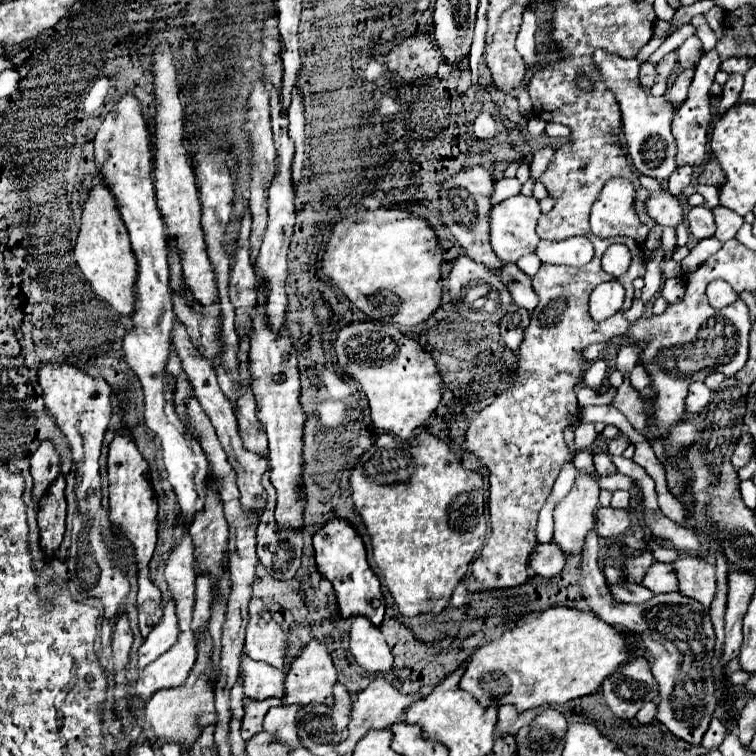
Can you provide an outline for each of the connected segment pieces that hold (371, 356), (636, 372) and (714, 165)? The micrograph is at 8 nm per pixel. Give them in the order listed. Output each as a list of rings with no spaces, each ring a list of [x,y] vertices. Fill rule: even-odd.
[[[376,320],[348,324],[338,332],[336,354],[344,372],[362,384],[374,426],[394,436],[412,440],[416,428],[432,416],[442,400],[442,378],[434,358],[416,340],[404,336],[396,324]]]
[[[636,364],[636,368],[630,372],[630,382],[638,392],[642,392],[648,386],[648,372],[644,370],[644,366]]]
[[[706,162],[702,168],[702,174],[696,178],[696,182],[720,188],[726,182],[726,176],[724,176],[724,170],[720,168],[718,162]]]

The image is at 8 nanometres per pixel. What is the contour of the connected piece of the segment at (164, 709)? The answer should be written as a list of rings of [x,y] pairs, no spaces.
[[[208,622],[204,624],[204,642],[198,644],[198,660],[190,670],[190,676],[176,688],[158,690],[144,706],[144,718],[152,724],[152,730],[158,740],[170,742],[176,740],[182,748],[190,748],[200,734],[200,726],[216,722],[214,710],[214,690],[208,690],[208,674],[212,674],[212,666],[208,666],[208,654],[212,654],[212,638],[208,638]]]

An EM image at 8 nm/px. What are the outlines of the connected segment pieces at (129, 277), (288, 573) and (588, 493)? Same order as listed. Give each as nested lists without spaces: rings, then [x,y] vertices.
[[[100,176],[96,178],[94,188],[90,190],[90,198],[84,206],[82,228],[74,246],[74,256],[94,292],[104,298],[118,314],[128,318],[128,314],[132,314],[132,282],[136,282],[136,256],[132,254],[130,238],[118,214],[116,200],[110,188],[104,186]]]
[[[268,510],[258,528],[258,558],[266,572],[278,580],[292,580],[300,568],[302,558],[302,532],[276,530],[272,510]]]
[[[586,472],[576,474],[568,496],[554,510],[554,542],[572,556],[580,556],[586,534],[596,526],[594,514],[600,484]]]

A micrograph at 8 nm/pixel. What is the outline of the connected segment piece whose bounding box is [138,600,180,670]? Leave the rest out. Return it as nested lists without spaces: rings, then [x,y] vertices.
[[[170,600],[164,606],[162,620],[158,622],[156,628],[152,628],[152,632],[148,634],[148,638],[140,646],[138,670],[142,670],[144,666],[148,666],[150,662],[154,662],[168,648],[172,648],[176,644],[178,634],[180,634],[180,628],[178,628],[178,618],[176,618],[176,604]]]

